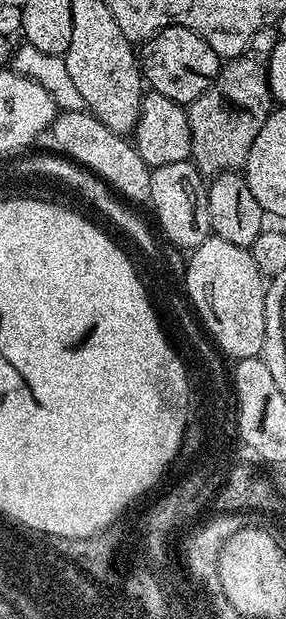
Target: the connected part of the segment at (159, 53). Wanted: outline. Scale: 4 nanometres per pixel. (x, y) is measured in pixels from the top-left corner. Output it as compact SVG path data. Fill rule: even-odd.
M162 27L140 44L139 66L144 82L152 90L163 93L163 97L171 97L171 101L188 105L194 103L215 81L223 61L215 49L199 37L199 33L191 33L191 29L182 27Z

